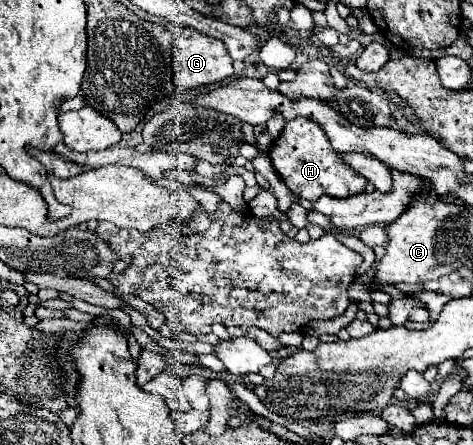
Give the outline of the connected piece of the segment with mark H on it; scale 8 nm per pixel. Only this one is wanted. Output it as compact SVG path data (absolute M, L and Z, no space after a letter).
M296 118L290 120L278 140L274 142L270 150L270 160L286 186L300 198L306 198L310 202L316 202L320 196L332 196L332 198L348 198L362 194L366 190L366 178L358 172L352 172L350 166L346 166L338 152L330 148L330 142L324 134L324 130L314 124L312 120Z

